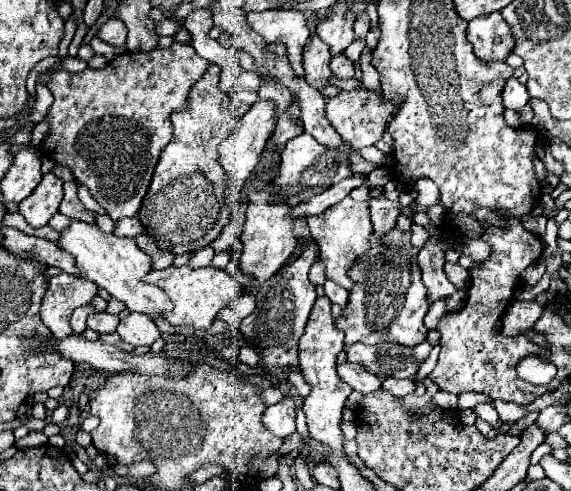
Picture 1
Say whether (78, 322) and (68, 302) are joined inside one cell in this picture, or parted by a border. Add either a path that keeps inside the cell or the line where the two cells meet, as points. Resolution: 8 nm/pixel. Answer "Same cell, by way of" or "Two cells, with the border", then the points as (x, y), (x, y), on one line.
Two cells, with the border (75, 334), (75, 332), (72, 330), (70, 322), (74, 310), (76, 310), (76, 308), (79, 308), (80, 306), (91, 304)

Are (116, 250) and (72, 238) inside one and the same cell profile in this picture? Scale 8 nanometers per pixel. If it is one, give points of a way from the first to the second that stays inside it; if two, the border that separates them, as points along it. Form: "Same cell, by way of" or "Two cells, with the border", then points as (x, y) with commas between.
Same cell, by way of (107, 251)

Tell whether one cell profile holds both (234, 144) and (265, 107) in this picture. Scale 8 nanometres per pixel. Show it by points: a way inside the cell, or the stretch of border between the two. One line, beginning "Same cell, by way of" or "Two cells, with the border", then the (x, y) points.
Same cell, by way of (253, 127)

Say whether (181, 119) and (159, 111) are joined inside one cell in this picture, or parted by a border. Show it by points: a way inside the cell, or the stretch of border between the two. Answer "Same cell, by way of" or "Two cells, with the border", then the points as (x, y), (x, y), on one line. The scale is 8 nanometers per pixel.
Two cells, with the border (155, 168), (158, 165), (162, 150), (173, 138), (173, 126), (170, 120), (172, 112), (187, 107), (188, 96), (192, 86), (207, 71)

